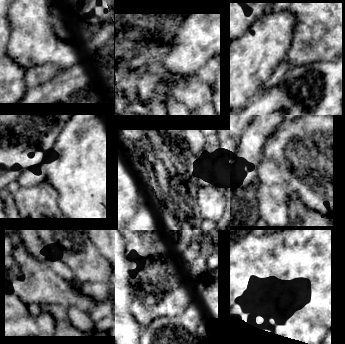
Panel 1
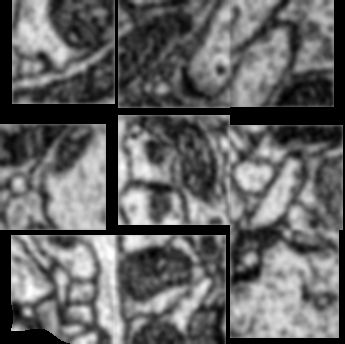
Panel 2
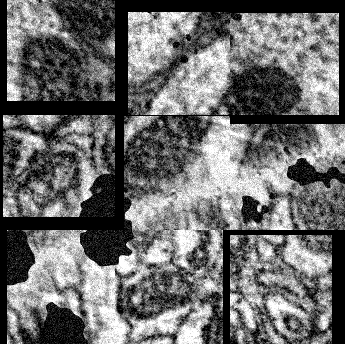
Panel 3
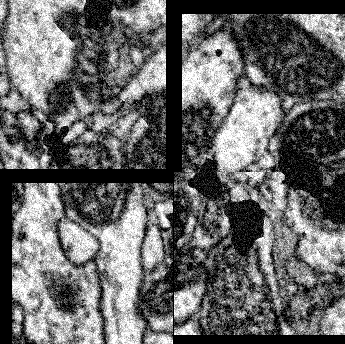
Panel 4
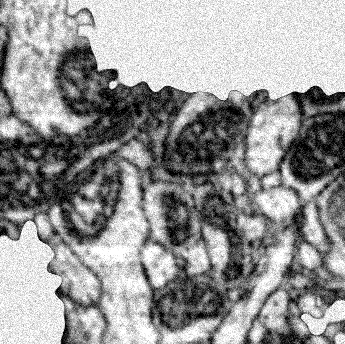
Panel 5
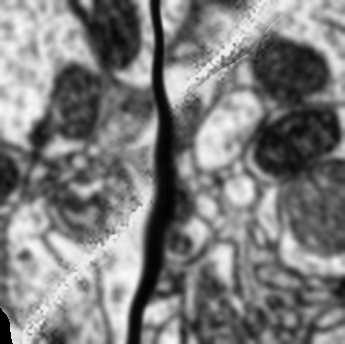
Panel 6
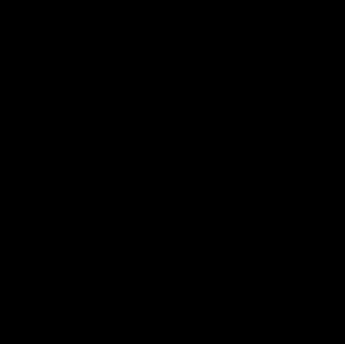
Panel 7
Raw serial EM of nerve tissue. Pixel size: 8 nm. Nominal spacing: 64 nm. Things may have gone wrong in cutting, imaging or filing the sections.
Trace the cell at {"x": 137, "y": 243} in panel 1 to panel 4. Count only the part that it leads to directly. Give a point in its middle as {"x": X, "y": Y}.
{"x": 152, "y": 251}

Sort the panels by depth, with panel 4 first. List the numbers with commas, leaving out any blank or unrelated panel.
4, 6, 3, 5, 2, 1

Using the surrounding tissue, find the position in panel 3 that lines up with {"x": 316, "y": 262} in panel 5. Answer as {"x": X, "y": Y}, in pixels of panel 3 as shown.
{"x": 280, "y": 256}

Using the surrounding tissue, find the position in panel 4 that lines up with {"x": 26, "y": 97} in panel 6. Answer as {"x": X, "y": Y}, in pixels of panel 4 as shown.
{"x": 43, "y": 51}

